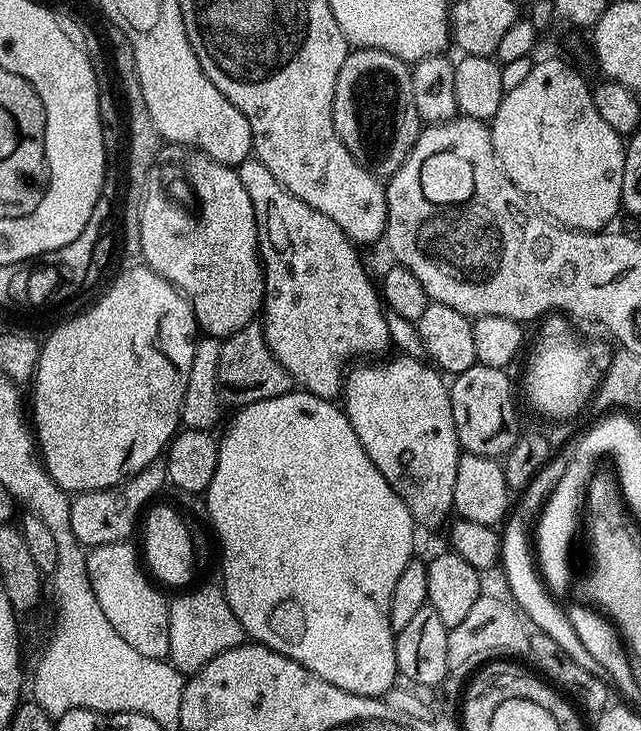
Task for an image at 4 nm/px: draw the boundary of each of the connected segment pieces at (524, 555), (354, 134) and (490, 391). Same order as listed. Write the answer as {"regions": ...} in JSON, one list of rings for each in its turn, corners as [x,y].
{"regions":[[[[542,470],[535,475],[534,479],[522,490],[520,506],[518,508],[519,516],[513,515],[508,521],[508,526],[501,531],[502,539],[502,555],[500,561],[500,568],[504,570],[504,574],[508,580],[508,586],[512,592],[511,599],[513,603],[519,608],[519,611],[527,618],[527,621],[537,630],[544,632],[548,637],[557,642],[559,648],[564,652],[565,656],[571,658],[575,665],[580,669],[589,672],[591,676],[600,676],[601,667],[597,659],[594,658],[586,646],[578,638],[577,632],[572,626],[572,622],[568,619],[567,613],[560,608],[560,605],[555,597],[549,592],[545,586],[537,567],[537,563],[532,551],[532,544],[530,541],[530,532],[525,528],[525,520],[537,515],[553,488],[557,484],[559,475],[557,473],[550,474],[549,471]]],[[[356,48],[349,51],[342,70],[338,70],[338,82],[334,86],[332,121],[338,138],[350,150],[350,154],[367,172],[377,178],[390,178],[400,169],[410,154],[414,142],[420,137],[422,121],[414,106],[414,90],[409,65],[394,54],[380,48]]],[[[475,364],[470,370],[455,373],[450,384],[452,417],[456,427],[456,439],[464,452],[479,456],[503,457],[521,435],[516,425],[516,404],[512,401],[512,380],[505,369]]]]}

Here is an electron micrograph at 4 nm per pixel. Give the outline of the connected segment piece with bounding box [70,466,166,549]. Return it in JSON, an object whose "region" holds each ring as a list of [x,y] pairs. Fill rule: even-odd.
{"region":[[[149,466],[143,472],[129,476],[115,488],[98,492],[81,492],[72,500],[70,510],[70,526],[76,539],[89,549],[103,544],[117,544],[131,537],[131,532],[137,531],[142,520],[142,509],[149,503],[148,499],[166,484],[166,472],[163,467]],[[144,504],[144,505],[143,505]],[[140,507],[141,512],[140,512]]]}

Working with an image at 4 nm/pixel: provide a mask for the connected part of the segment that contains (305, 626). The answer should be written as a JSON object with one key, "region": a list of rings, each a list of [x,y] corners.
{"region":[[[293,390],[285,396],[274,396],[269,400],[256,400],[243,405],[236,416],[236,421],[228,428],[228,433],[218,444],[216,453],[216,473],[206,489],[208,512],[212,515],[212,524],[220,535],[220,544],[224,547],[224,584],[222,591],[232,613],[240,622],[240,627],[248,632],[253,641],[266,648],[273,648],[283,656],[291,656],[299,664],[311,670],[320,679],[330,682],[357,696],[383,697],[384,691],[398,680],[396,671],[396,641],[392,627],[392,591],[402,574],[402,570],[413,559],[412,511],[407,506],[405,497],[395,492],[393,485],[374,466],[374,462],[364,452],[360,439],[352,428],[343,411],[332,405],[331,399],[313,396],[307,390]]]}

